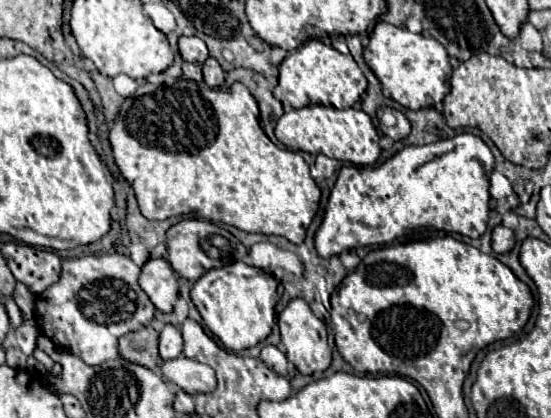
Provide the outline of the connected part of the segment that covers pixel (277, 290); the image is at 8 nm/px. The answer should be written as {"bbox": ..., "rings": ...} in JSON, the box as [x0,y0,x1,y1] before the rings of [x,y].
{"bbox":[191,262,283,350],"rings":[[[233,262],[225,268],[213,268],[205,272],[191,290],[191,300],[197,306],[207,328],[229,350],[245,350],[263,342],[275,322],[275,306],[283,296],[283,285],[269,272],[247,266],[245,262]]]}

